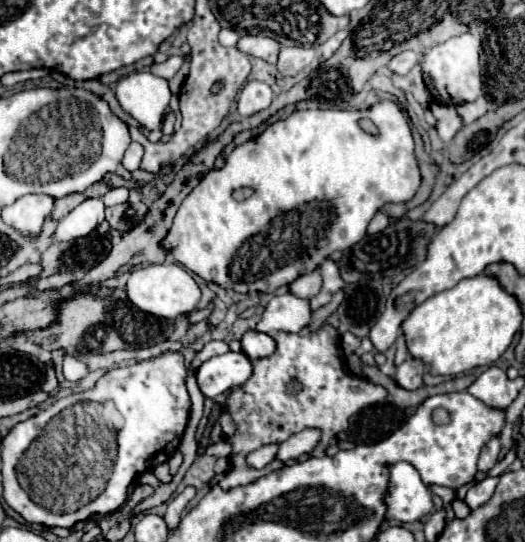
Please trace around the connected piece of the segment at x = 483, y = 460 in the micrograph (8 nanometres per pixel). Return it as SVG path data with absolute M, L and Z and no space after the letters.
M493 437L481 451L481 457L479 457L479 463L477 463L477 469L487 473L495 467L497 459L499 459L499 453L501 453L501 443L499 443L499 437Z

